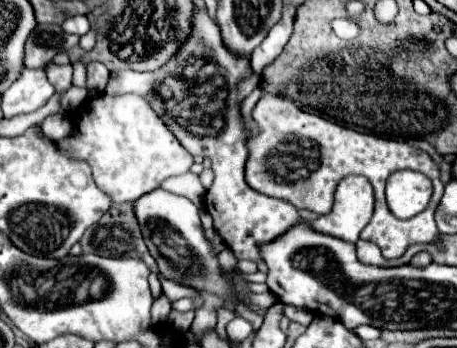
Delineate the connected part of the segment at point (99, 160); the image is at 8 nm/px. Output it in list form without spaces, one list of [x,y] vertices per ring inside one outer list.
[[[100,93],[92,107],[72,111],[72,133],[58,141],[58,149],[70,159],[86,161],[96,185],[110,195],[112,203],[136,201],[158,189],[166,177],[186,173],[194,163],[176,135],[154,115],[148,99],[136,93]]]

